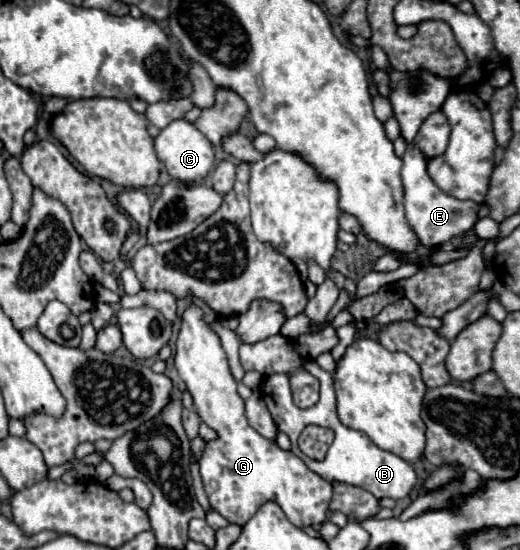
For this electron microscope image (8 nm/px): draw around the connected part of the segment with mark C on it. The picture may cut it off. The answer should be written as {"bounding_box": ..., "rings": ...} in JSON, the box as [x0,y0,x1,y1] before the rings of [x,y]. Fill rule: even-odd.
{"bounding_box":[155,120,215,182],"rings":[[[173,120],[167,128],[163,128],[155,138],[155,152],[159,160],[165,164],[169,176],[179,182],[203,182],[203,178],[215,164],[213,144],[209,144],[209,140],[201,136],[195,124],[187,120]]]}

